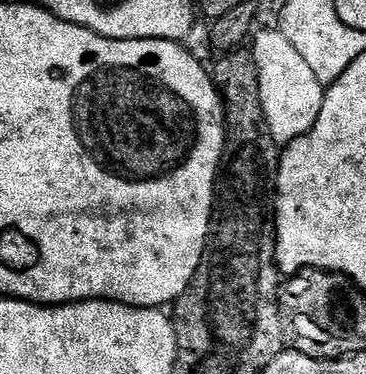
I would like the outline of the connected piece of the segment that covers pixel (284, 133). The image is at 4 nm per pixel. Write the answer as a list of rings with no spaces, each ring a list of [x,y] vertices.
[[[258,29],[252,35],[252,42],[251,53],[259,72],[259,96],[263,100],[263,116],[278,147],[284,148],[299,136],[311,132],[315,120],[319,120],[326,87],[315,80],[315,72],[311,72],[311,67],[303,61],[303,56],[299,56],[291,40],[287,40],[280,29]]]

